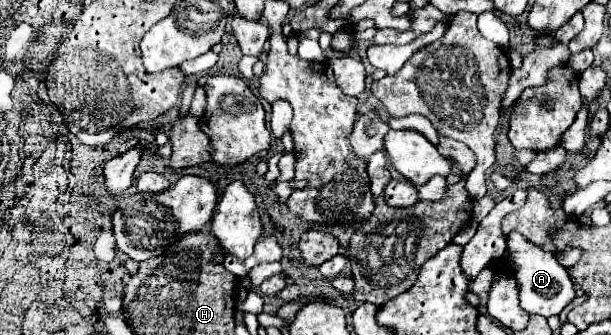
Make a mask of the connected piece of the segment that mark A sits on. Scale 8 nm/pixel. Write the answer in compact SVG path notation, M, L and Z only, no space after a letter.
M511 232L507 236L507 252L503 256L511 266L515 268L515 278L519 282L519 300L521 300L521 308L529 314L541 314L545 318L559 314L573 298L575 298L575 290L573 290L573 282L567 274L567 270L557 262L553 252L541 250L537 244L529 244L529 240L525 240L525 236L521 236L519 232Z

